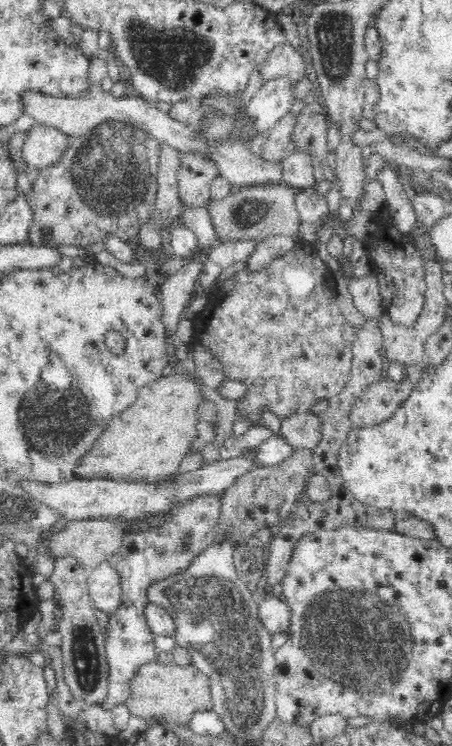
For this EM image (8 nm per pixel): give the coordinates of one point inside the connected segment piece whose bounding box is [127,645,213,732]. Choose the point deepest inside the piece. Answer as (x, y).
(175, 692)

